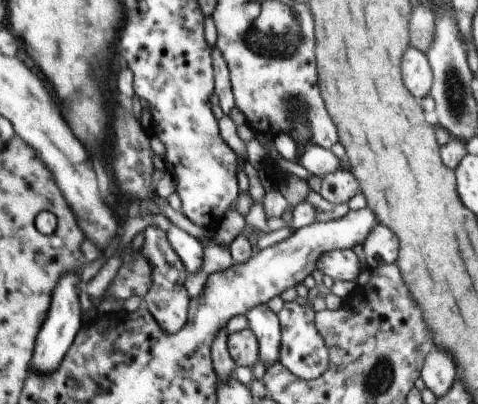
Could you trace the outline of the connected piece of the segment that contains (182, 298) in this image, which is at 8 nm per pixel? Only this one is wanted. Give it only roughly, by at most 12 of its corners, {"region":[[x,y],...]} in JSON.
{"region":[[156,225],[140,253],[152,265],[146,310],[168,335],[188,320],[187,270]]}

